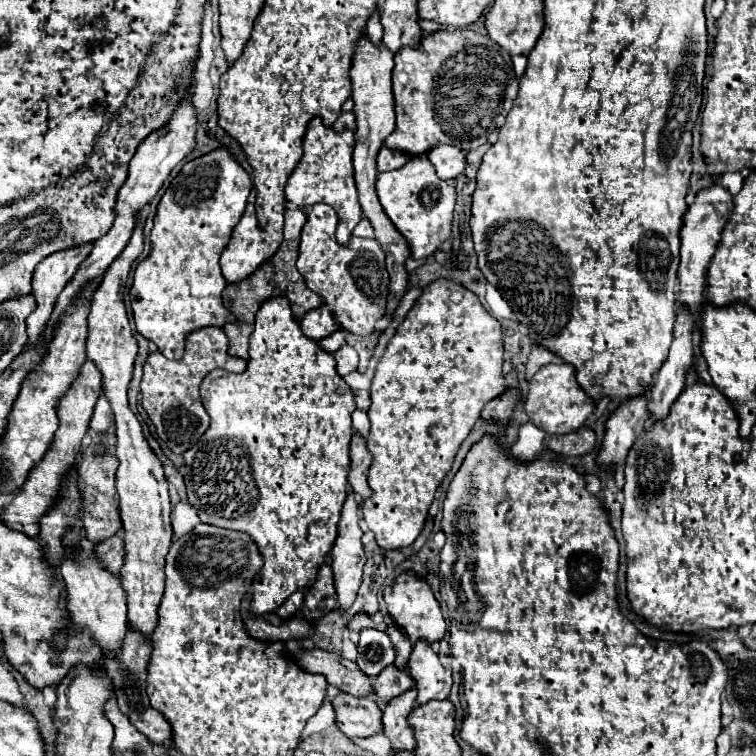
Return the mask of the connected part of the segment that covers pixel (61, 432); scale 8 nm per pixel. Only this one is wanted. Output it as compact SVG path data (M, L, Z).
M86 360L84 366L80 368L78 378L72 382L68 394L64 394L60 398L60 404L58 404L60 426L58 426L58 430L54 434L54 440L52 440L52 446L50 446L48 454L44 454L42 462L32 468L32 474L28 476L28 482L20 488L18 496L10 504L4 504L2 520L4 520L6 526L10 526L10 528L14 528L18 532L24 532L28 536L38 534L40 516L44 514L44 510L48 510L52 506L52 502L56 500L56 492L60 490L60 484L64 480L66 470L76 462L76 454L78 454L80 442L82 442L82 438L84 438L84 434L88 430L88 422L92 418L92 410L94 410L94 404L96 404L96 400L100 396L100 390L102 390L100 372L96 370L94 362Z

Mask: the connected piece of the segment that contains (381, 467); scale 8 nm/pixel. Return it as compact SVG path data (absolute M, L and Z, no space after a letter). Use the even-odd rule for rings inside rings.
M444 278L428 284L390 338L376 366L370 390L372 404L368 416L372 428L366 442L374 456L368 472L372 496L362 502L362 516L382 548L394 550L410 546L422 532L436 488L450 472L458 446L480 418L484 404L500 396L506 388L502 364L504 344L500 322L486 312L478 296Z

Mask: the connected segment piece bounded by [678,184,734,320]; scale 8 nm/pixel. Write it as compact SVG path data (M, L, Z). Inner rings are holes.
M712 184L710 188L702 188L696 192L694 202L688 206L684 214L684 224L682 224L682 246L680 246L680 268L678 268L678 278L680 278L680 302L686 304L694 318L698 320L700 306L704 302L704 286L706 286L706 268L710 266L710 260L714 256L714 250L720 242L720 234L724 230L724 224L728 222L734 206L734 196L722 186L722 184Z

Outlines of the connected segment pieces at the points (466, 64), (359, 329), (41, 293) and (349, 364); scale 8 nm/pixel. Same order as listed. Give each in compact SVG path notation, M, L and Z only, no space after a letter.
M456 28L424 36L416 50L402 48L394 56L394 62L392 90L396 100L396 128L384 140L384 146L406 152L408 156L420 156L430 150L428 158L436 174L446 182L456 182L466 168L462 150L480 148L488 142L488 134L498 128L506 90L496 90L492 78L508 78L510 86L514 80L510 54L488 36Z
M314 204L308 212L308 220L302 228L302 242L300 242L300 254L298 254L298 262L296 268L298 272L304 276L306 286L314 292L318 292L322 296L322 306L316 310L310 310L308 314L304 314L300 326L302 332L308 338L314 340L322 340L324 336L332 334L338 328L344 328L346 332L358 334L358 336L366 336L370 332L374 332L376 322L382 318L384 310L386 310L386 298L388 298L388 272L384 268L384 252L380 248L380 244L376 240L370 238L356 238L352 236L350 242L346 246L340 246L334 238L334 230L338 224L338 216L332 210L332 206L328 204Z
M92 244L74 246L72 250L60 250L56 254L50 254L36 266L34 278L32 278L32 294L36 296L36 310L32 316L28 316L28 344L40 344L40 334L52 314L54 302L58 294L64 290L68 280L74 276L78 266L84 262L84 258L90 254Z
M344 344L338 352L334 352L334 356L336 356L336 370L340 376L346 376L358 368L358 352L348 344Z

